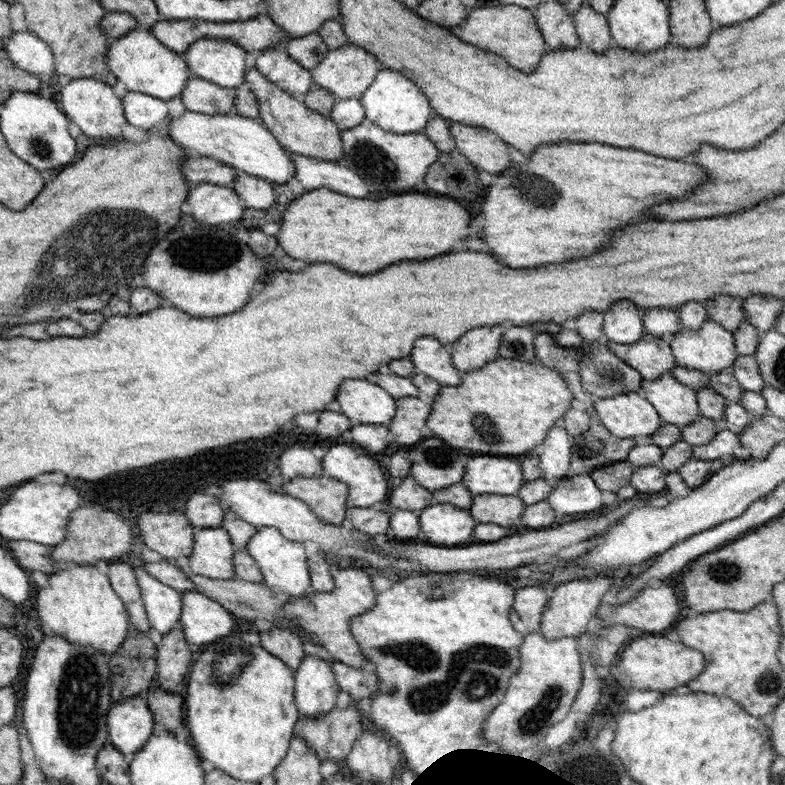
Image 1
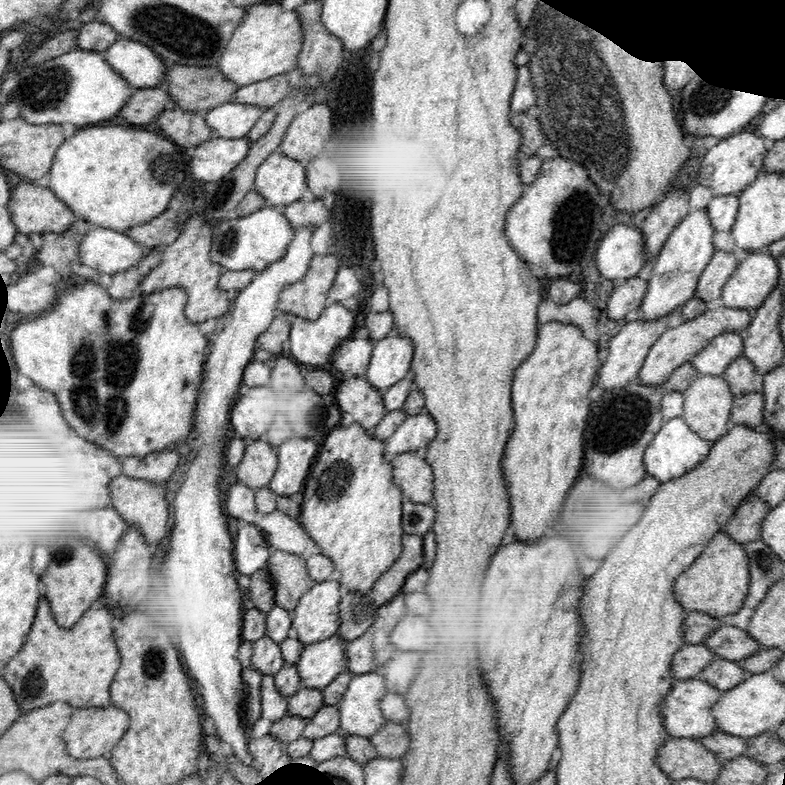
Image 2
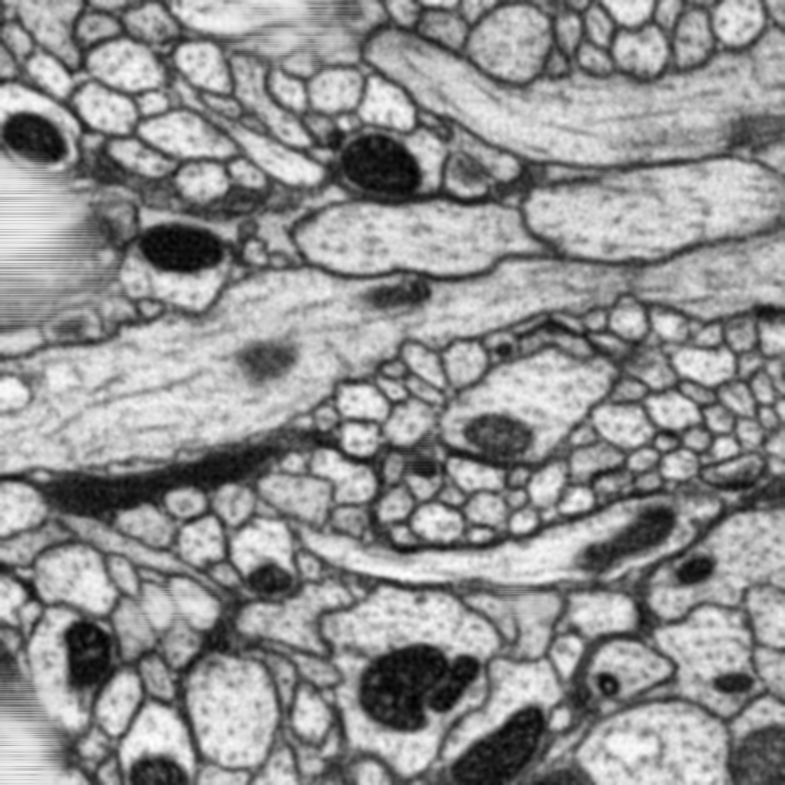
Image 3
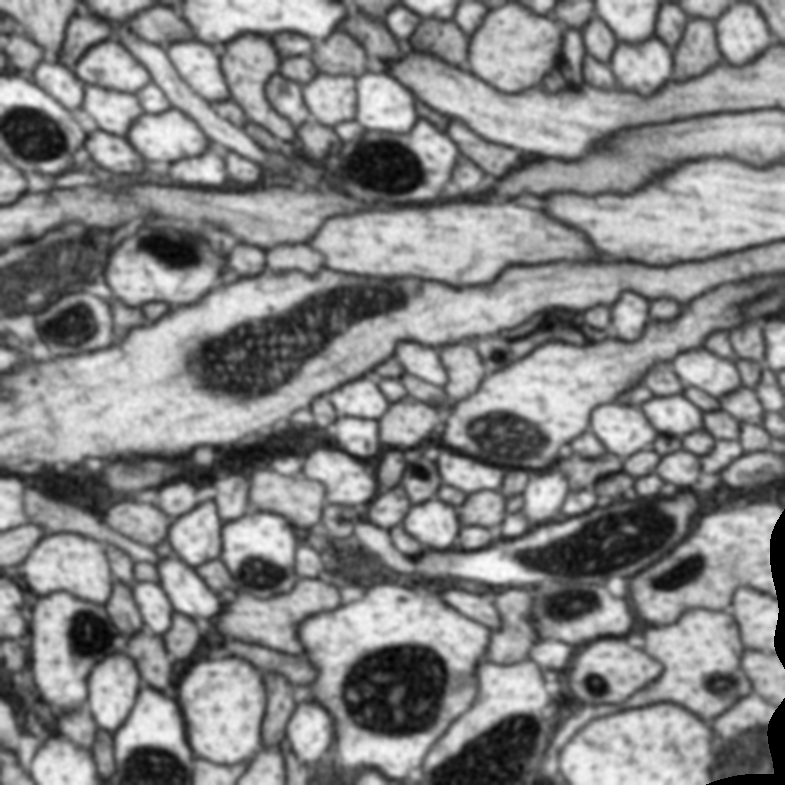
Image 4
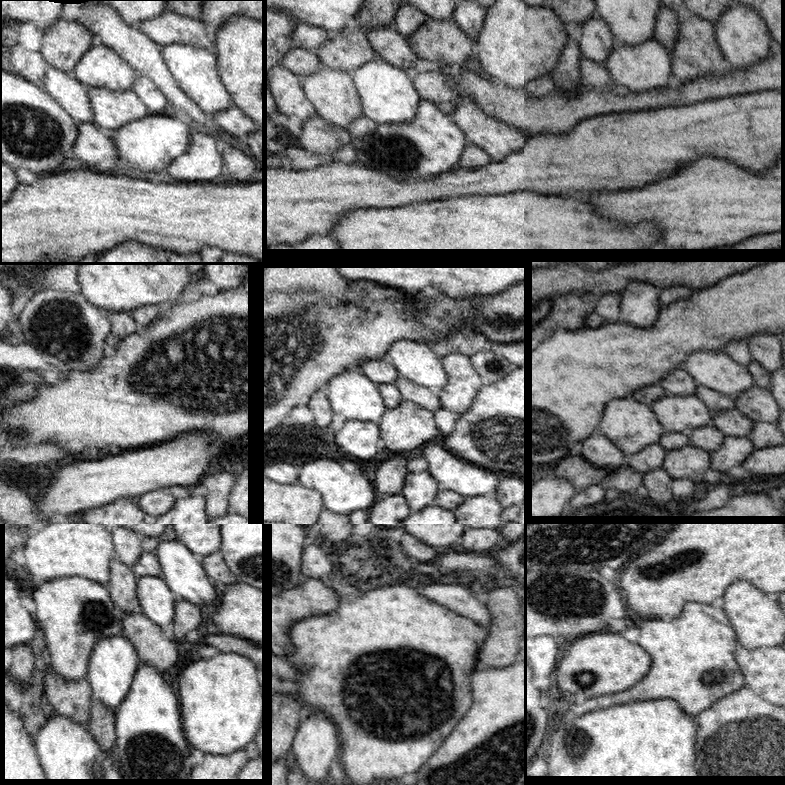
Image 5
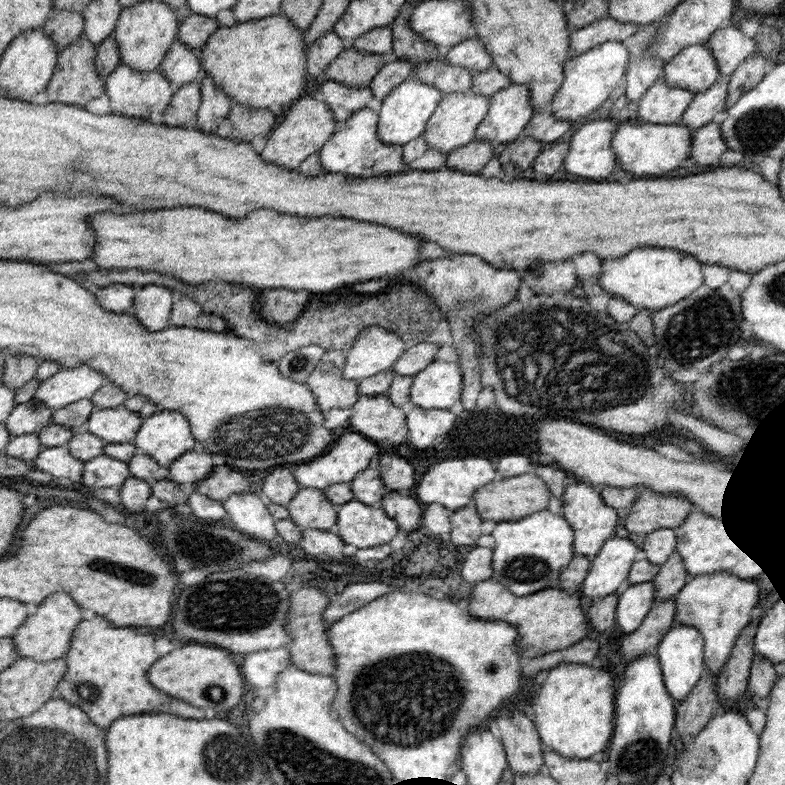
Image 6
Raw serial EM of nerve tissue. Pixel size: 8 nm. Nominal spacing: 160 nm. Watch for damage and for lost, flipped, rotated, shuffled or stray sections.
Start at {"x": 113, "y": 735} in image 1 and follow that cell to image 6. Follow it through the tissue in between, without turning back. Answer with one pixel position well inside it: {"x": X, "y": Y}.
{"x": 680, "y": 652}

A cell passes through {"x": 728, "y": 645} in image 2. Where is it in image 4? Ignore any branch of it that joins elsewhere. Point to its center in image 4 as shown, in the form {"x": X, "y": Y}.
{"x": 574, "y": 51}

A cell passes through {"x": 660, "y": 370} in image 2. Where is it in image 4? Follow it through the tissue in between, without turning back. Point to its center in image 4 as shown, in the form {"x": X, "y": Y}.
{"x": 249, "y": 62}

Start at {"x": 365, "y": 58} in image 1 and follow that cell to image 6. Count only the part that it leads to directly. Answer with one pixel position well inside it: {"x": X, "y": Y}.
{"x": 452, "y": 124}

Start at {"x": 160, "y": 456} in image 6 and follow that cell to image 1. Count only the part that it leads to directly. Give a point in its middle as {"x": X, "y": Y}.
{"x": 629, "y": 415}

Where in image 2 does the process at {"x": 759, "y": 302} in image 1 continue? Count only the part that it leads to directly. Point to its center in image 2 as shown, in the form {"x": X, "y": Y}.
{"x": 382, "y": 775}

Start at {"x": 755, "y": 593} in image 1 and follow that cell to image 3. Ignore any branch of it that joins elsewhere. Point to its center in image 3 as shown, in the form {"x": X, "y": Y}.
{"x": 749, "y": 548}

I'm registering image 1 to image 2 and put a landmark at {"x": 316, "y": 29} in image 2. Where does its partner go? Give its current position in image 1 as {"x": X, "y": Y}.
{"x": 53, "y": 543}

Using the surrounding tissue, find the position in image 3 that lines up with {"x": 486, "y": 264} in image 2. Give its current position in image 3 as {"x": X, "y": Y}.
{"x": 248, "y": 328}

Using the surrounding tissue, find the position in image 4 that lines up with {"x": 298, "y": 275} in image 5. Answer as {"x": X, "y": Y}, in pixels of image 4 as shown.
{"x": 297, "y": 270}

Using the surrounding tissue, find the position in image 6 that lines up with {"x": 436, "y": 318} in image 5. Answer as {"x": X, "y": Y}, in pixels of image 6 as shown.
{"x": 349, "y": 313}

